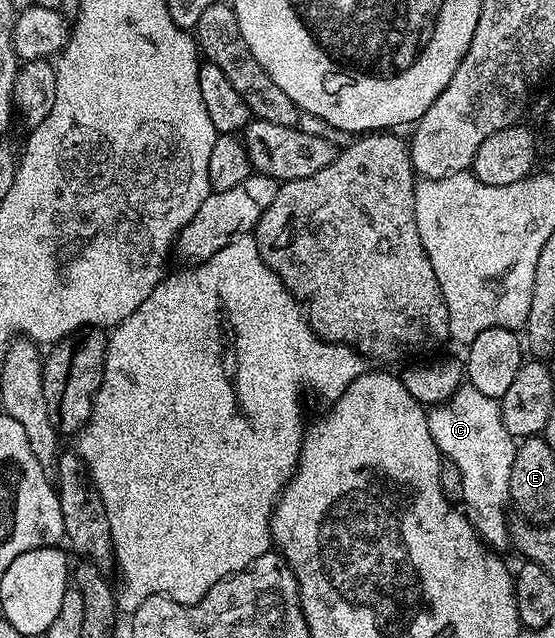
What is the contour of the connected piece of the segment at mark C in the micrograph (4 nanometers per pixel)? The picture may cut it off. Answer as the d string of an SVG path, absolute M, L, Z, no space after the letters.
M461 383L460 387L447 401L427 409L430 438L434 438L434 446L438 446L443 459L454 462L462 474L462 504L466 515L471 520L474 530L480 535L481 540L493 550L507 549L510 544L508 525L510 516L504 511L510 508L510 466L514 466L514 454L517 441L502 426L502 414L499 403L495 399L486 397L481 390L476 390L472 384Z

